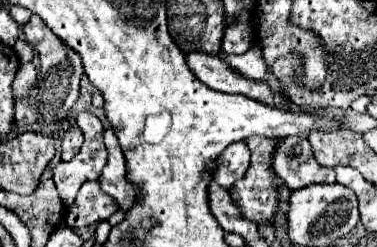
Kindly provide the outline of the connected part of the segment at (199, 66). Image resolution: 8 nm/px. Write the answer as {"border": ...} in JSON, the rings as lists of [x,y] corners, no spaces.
{"border":[[[190,51],[186,55],[186,63],[190,71],[210,89],[222,91],[222,93],[242,93],[246,97],[252,97],[256,101],[264,101],[266,105],[280,105],[286,109],[294,109],[292,101],[280,101],[280,97],[272,97],[268,85],[264,81],[256,83],[250,81],[238,73],[234,73],[222,59],[216,55]]]}

